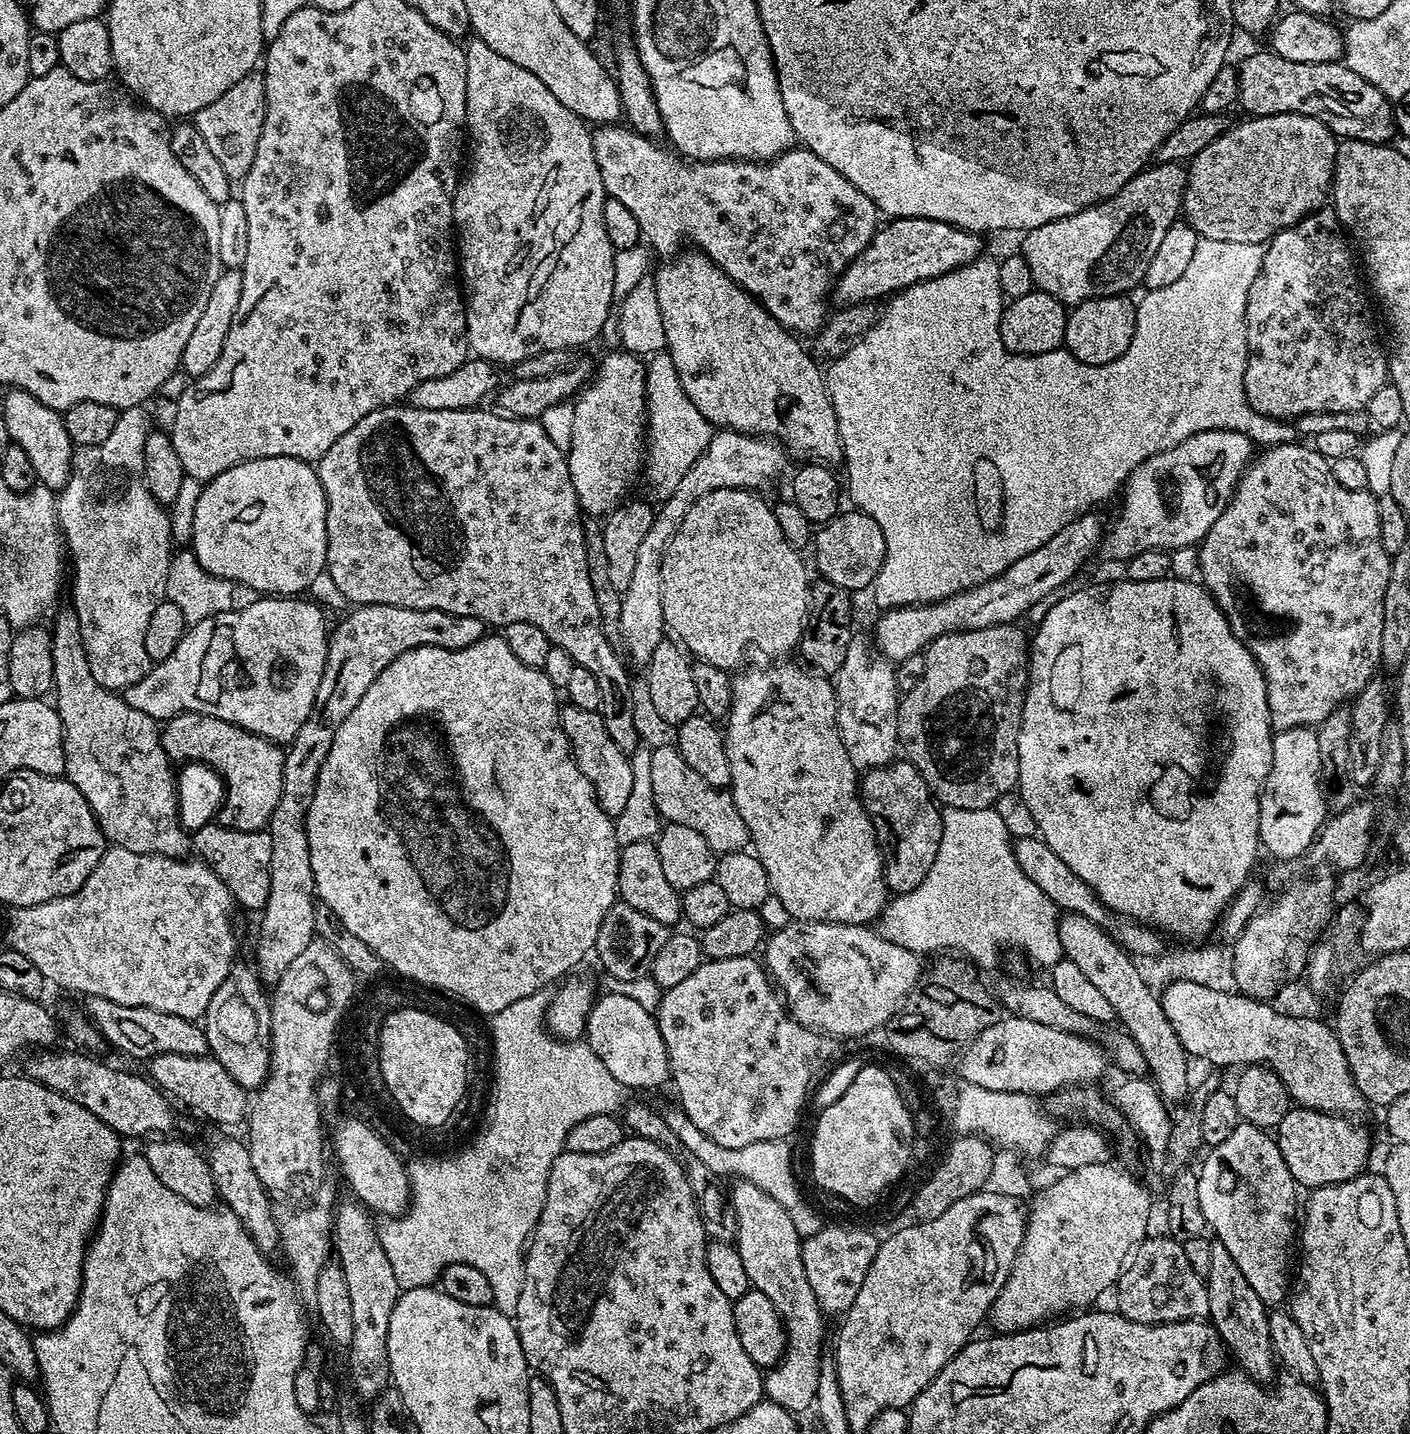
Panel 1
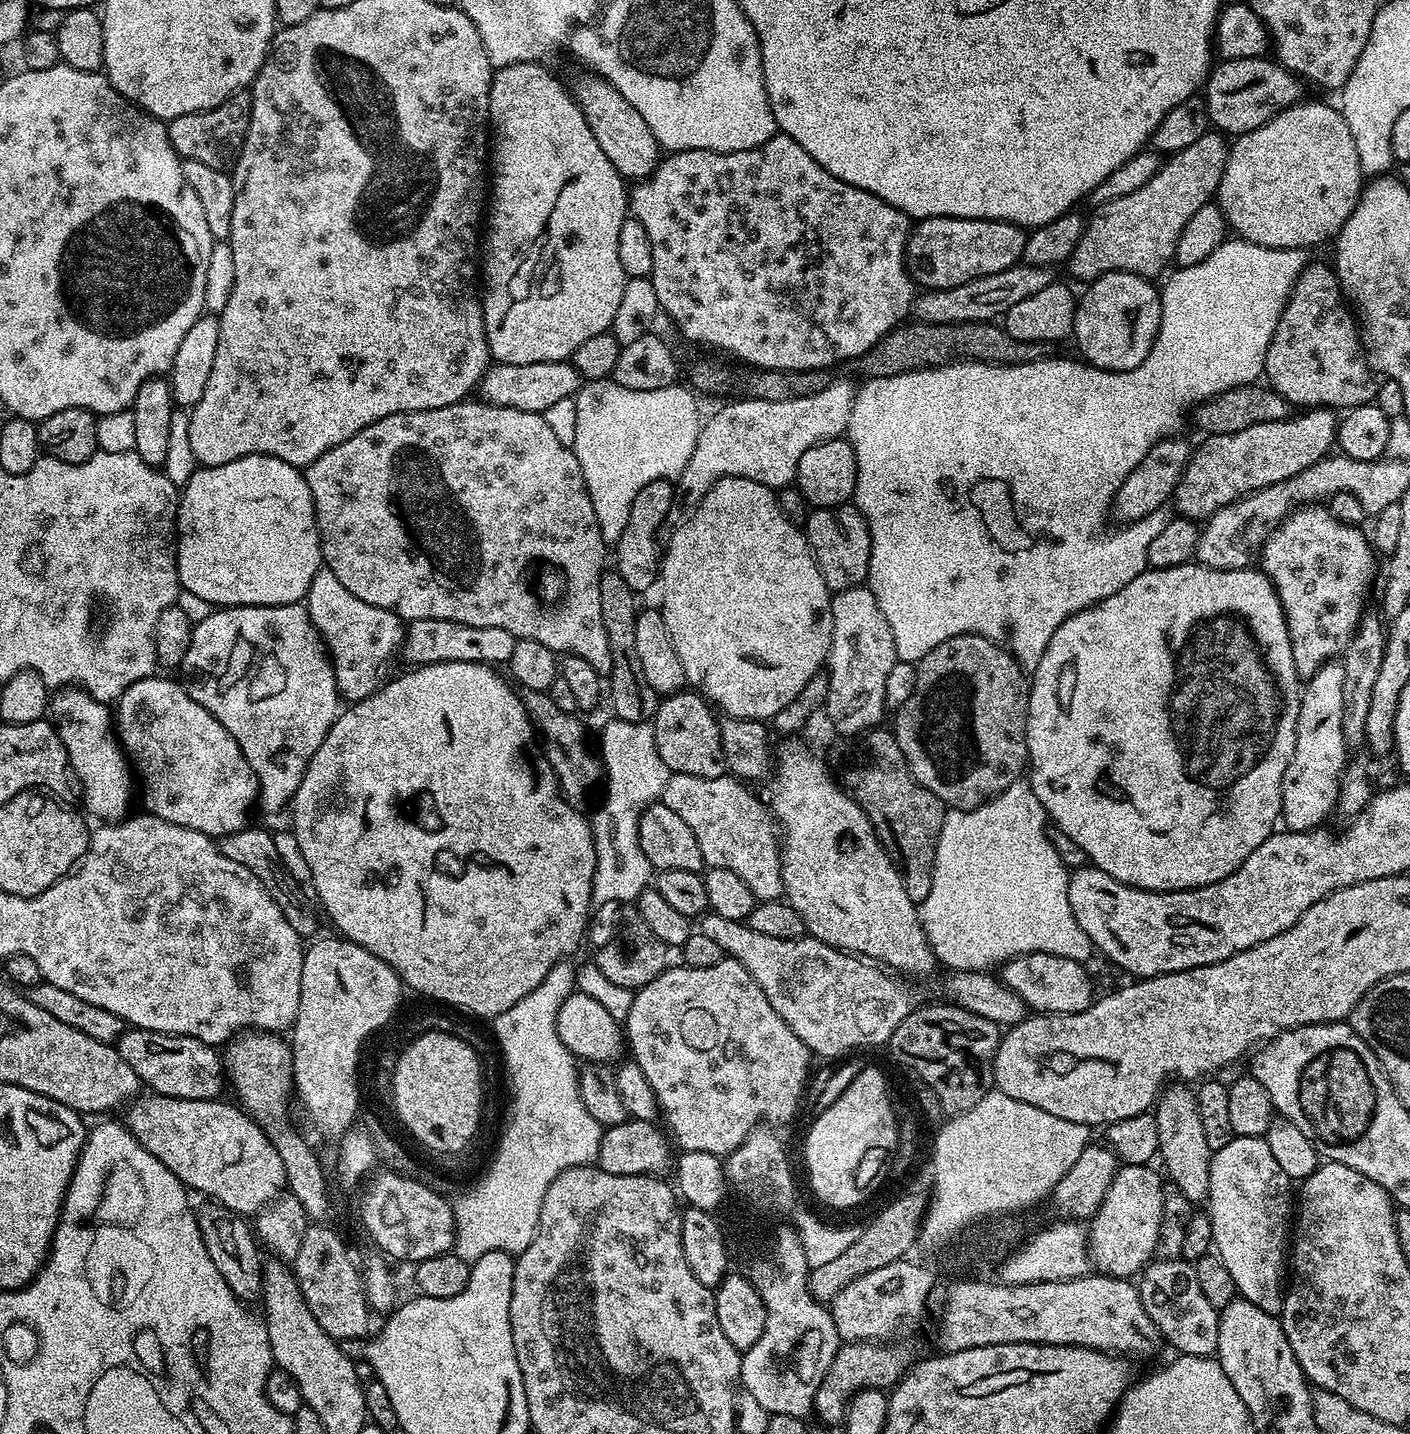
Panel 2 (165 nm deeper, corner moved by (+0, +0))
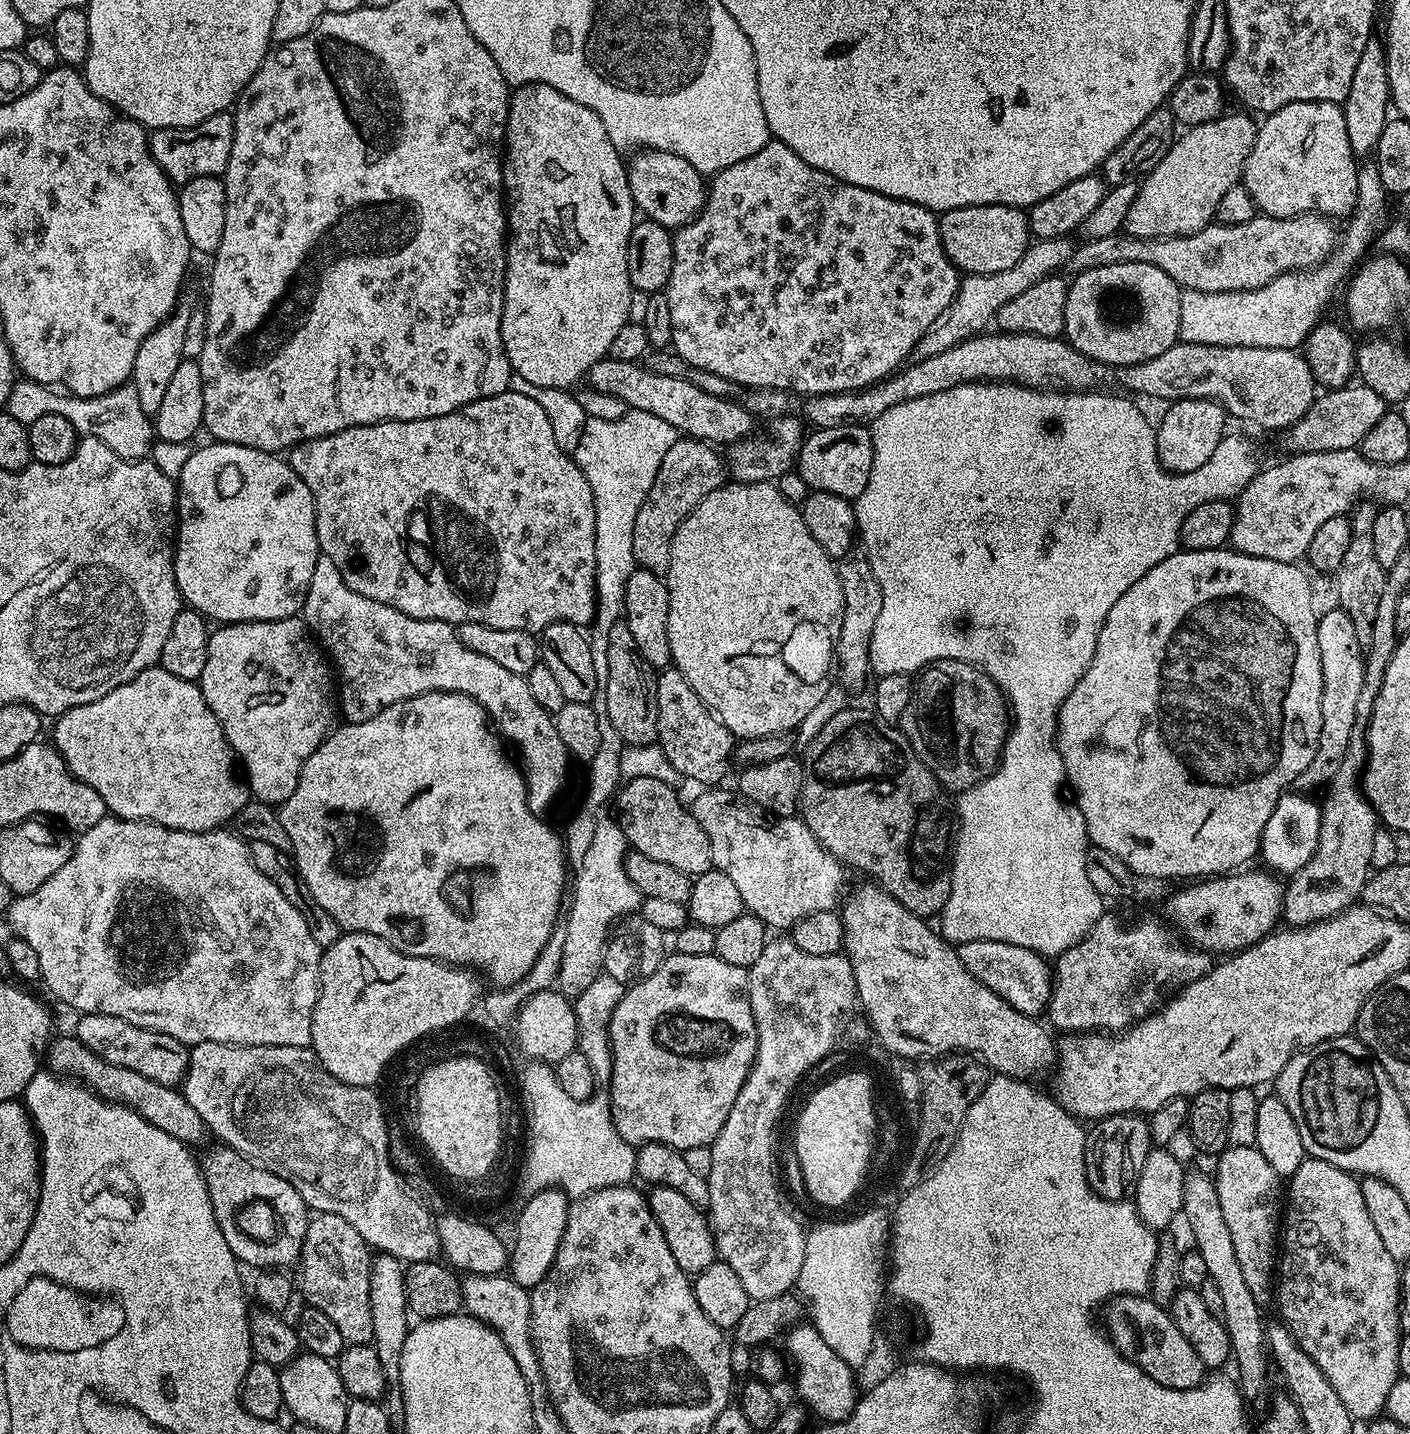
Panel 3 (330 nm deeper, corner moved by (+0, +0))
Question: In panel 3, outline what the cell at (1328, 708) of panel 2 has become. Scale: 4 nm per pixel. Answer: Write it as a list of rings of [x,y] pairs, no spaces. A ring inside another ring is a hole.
[[[1332,608],[1321,615],[1316,622],[1318,630],[1318,654],[1322,666],[1322,730],[1320,731],[1319,755],[1339,758],[1344,755],[1348,745],[1348,736],[1357,731],[1356,711],[1358,694],[1362,694],[1364,681],[1364,657],[1362,640],[1356,633],[1356,624],[1340,608]]]

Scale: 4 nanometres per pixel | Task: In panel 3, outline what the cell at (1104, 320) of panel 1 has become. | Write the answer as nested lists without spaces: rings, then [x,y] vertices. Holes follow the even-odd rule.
[[[1121,262],[1079,273],[1066,298],[1064,331],[1069,344],[1099,364],[1123,366],[1158,358],[1180,335],[1181,287],[1158,266]]]

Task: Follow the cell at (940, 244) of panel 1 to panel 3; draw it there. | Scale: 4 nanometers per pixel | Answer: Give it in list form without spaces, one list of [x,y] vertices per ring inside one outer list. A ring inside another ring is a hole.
[[[1010,204],[962,206],[939,213],[940,237],[948,261],[961,273],[994,274],[1010,270],[1028,249],[1030,233],[1025,209]]]

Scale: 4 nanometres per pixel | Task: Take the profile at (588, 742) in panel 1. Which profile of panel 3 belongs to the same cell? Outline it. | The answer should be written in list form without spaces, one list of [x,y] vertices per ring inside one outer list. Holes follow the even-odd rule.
[[[323,554],[316,560],[314,574],[310,577],[302,619],[308,625],[309,633],[319,641],[334,665],[334,672],[338,677],[338,712],[347,723],[366,722],[394,702],[409,700],[427,692],[461,692],[473,696],[488,713],[488,719],[497,733],[520,751],[520,756],[524,759],[522,771],[524,782],[528,785],[530,810],[541,818],[549,815],[547,812],[551,810],[552,803],[563,794],[564,787],[568,784],[570,753],[558,734],[553,713],[538,706],[534,694],[530,694],[530,686],[525,677],[510,674],[510,670],[498,666],[498,662],[491,658],[474,654],[474,650],[466,650],[456,636],[456,628],[451,624],[441,620],[410,618],[388,604],[374,602],[374,598],[366,598],[350,590],[342,574],[338,574],[338,566],[334,566],[334,562],[330,562],[330,558]]]

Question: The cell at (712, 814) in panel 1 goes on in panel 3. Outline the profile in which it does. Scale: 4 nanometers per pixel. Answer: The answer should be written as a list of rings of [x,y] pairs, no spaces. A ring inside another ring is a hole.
[[[712,786],[701,792],[704,793],[702,793],[693,804],[690,804],[692,817],[700,823],[702,830],[706,830],[706,838],[710,838],[710,850],[712,851],[712,863],[715,871],[726,874],[726,878],[731,878],[734,882],[734,886],[738,886],[738,892],[742,894],[744,907],[751,915],[758,917],[762,923],[768,925],[769,929],[776,930],[776,928],[784,928],[784,930],[788,930],[802,918],[806,918],[810,914],[833,911],[833,909],[841,903],[846,888],[846,878],[844,876],[845,869],[842,867],[839,860],[828,855],[828,851],[818,842],[818,838],[804,825],[803,819],[797,818],[796,816],[771,815],[765,812],[764,809],[759,808],[758,805],[751,804],[749,800],[744,799],[743,796],[737,794],[735,791],[732,791],[733,793],[727,792],[724,786]]]

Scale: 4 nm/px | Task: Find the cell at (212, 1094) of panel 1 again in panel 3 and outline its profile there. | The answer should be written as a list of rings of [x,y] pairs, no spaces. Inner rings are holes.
[[[86,1012],[77,1020],[80,1021],[74,1029],[76,1039],[108,1064],[126,1066],[126,1070],[146,1074],[146,1078],[154,1082],[162,1082],[162,1086],[171,1088],[177,1087],[188,1073],[189,1045],[178,1042],[178,1038],[170,1038],[170,1034],[134,1026],[134,1022],[126,1022],[126,1018],[114,1018],[114,1014]]]

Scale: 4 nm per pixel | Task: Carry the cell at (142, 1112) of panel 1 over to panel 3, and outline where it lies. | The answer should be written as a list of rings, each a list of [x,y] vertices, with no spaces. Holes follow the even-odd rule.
[[[227,1146],[215,1147],[205,1154],[204,1160],[202,1156],[202,1171],[206,1186],[210,1190],[210,1202],[214,1206],[214,1218],[226,1238],[226,1246],[230,1246],[230,1250],[236,1255],[236,1259],[241,1265],[247,1266],[249,1264],[250,1267],[256,1268],[255,1270],[284,1270],[289,1267],[287,1264],[295,1265],[300,1258],[302,1242],[304,1241],[304,1235],[308,1229],[308,1221],[310,1219],[310,1209],[298,1194],[298,1190],[294,1190],[294,1186],[290,1186],[290,1182],[286,1182],[286,1178],[282,1178],[278,1174],[266,1170],[263,1166],[257,1164],[256,1161],[249,1160],[247,1156],[243,1156],[242,1153],[234,1151],[233,1148]]]

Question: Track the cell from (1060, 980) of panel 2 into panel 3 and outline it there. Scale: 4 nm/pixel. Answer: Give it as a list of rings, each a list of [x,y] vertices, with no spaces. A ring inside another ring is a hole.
[[[964,938],[955,945],[958,958],[982,986],[990,986],[998,998],[1010,1002],[1014,1010],[1039,1017],[1047,1009],[1052,994],[1054,968],[1040,953],[1008,938]]]

